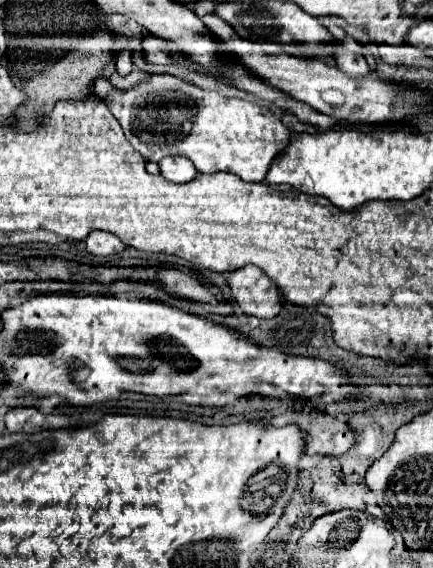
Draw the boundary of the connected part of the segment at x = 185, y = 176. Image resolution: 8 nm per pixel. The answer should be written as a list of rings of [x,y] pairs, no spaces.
[[[165,157],[159,161],[159,171],[167,181],[173,183],[187,183],[197,175],[193,163],[189,163],[187,157]]]

